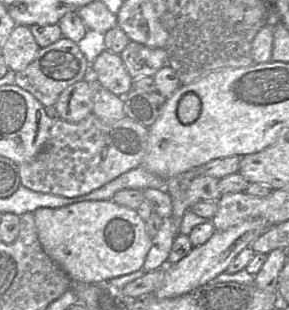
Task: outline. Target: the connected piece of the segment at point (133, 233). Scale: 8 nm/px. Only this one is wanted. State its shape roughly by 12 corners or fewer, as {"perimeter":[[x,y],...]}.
{"perimeter":[[91,200],[33,212],[43,251],[72,281],[142,269],[136,210]]}

